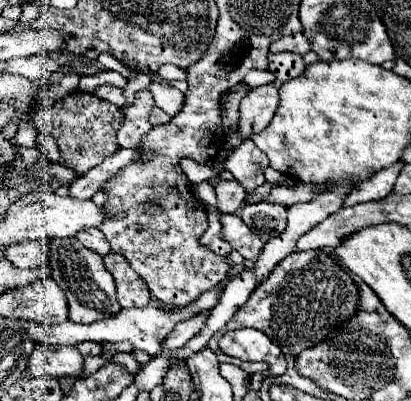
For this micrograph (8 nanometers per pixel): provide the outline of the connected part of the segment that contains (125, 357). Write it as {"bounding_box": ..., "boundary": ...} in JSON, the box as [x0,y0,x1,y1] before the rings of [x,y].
{"bounding_box":[112,354,142,374],"boundary":[[[116,354],[112,360],[118,362],[118,364],[122,364],[122,366],[126,366],[128,370],[132,370],[132,374],[138,374],[138,370],[142,368],[130,354]]]}

